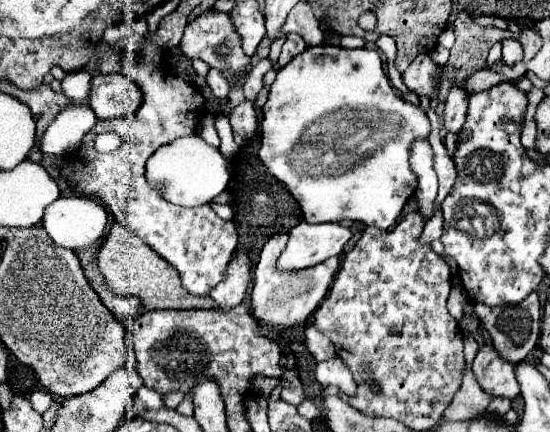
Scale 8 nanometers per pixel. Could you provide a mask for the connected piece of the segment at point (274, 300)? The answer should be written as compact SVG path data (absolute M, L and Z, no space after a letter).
M288 234L274 235L268 239L260 253L260 261L254 269L254 289L252 289L252 315L258 321L258 331L268 337L270 333L280 333L288 327L294 327L306 321L314 309L326 297L330 283L340 267L340 257L330 257L320 265L302 269L302 271L282 271L276 269L276 261L284 251L288 242Z

